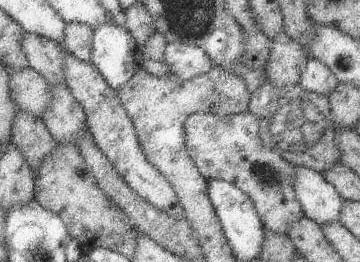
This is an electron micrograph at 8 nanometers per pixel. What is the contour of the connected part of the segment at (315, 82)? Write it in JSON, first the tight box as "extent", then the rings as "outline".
{"extent":[299,57,339,96],"outline":[[[310,57],[301,75],[299,85],[306,92],[329,96],[339,84],[336,76],[316,58]]]}

